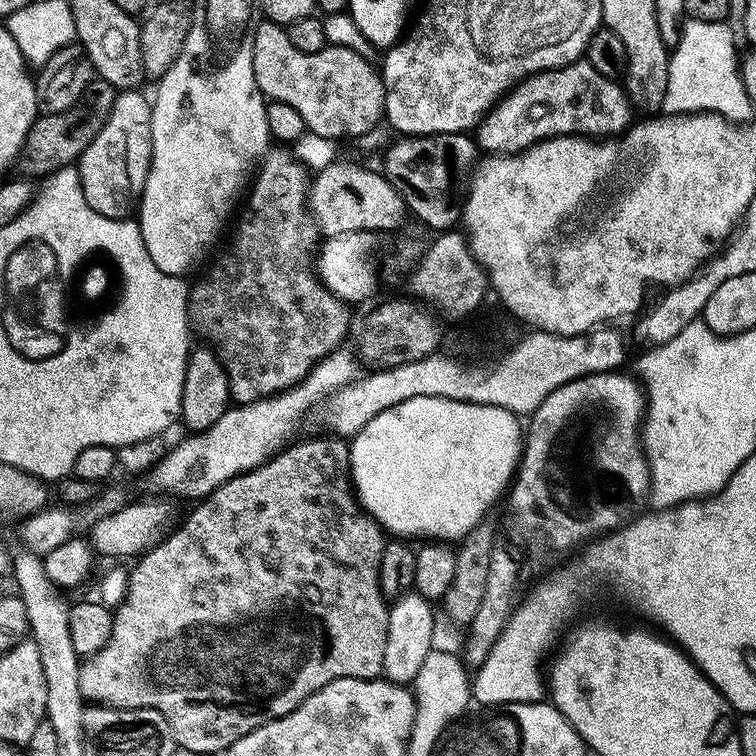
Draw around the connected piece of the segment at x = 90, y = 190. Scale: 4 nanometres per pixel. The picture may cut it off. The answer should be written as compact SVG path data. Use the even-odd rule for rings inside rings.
M128 94L125 100L111 105L108 118L101 127L98 137L100 160L104 165L95 168L91 155L85 154L78 160L80 178L84 185L86 201L100 215L111 220L127 220L137 211L144 195L144 181L148 179L148 167L152 165L152 105L146 99L136 101ZM115 180L128 180L115 184Z

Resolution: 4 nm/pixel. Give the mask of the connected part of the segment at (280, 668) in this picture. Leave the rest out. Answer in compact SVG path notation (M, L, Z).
M344 438L328 439L332 440L304 440L301 444L296 445L293 443L291 446L285 447L279 454L271 457L267 462L261 464L259 468L256 468L252 472L243 472L242 475L234 477L233 480L226 482L220 488L215 488L211 494L204 497L202 502L197 503L195 507L193 507L196 509L189 514L188 521L186 521L177 532L172 532L168 537L165 538L164 536L159 542L153 543L152 546L135 561L137 564L134 565L133 568L130 568L128 592L124 595L124 601L116 605L114 609L112 633L108 635L107 642L105 642L101 648L95 649L95 651L89 655L92 656L89 660L85 659L83 663L81 663L80 694L84 697L85 701L95 702L97 705L107 706L109 708L153 708L164 715L172 731L172 736L183 751L185 748L188 752L216 752L216 754L220 754L234 742L238 742L238 738L250 734L258 726L262 726L266 722L278 720L280 717L290 714L303 702L303 700L310 698L310 694L322 690L322 686L326 686L338 678L374 680L381 675L383 670L383 655L386 651L387 618L390 607L389 601L385 599L383 593L380 592L379 578L379 567L382 564L382 552L386 541L386 533L381 524L360 507L356 499L356 493L353 489L349 472L349 441Z

